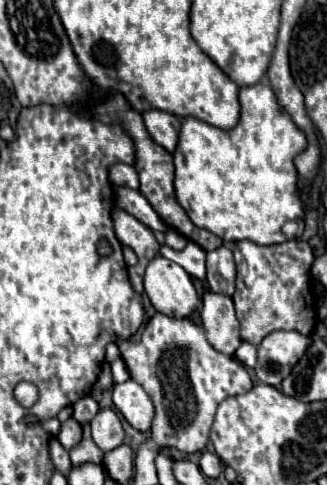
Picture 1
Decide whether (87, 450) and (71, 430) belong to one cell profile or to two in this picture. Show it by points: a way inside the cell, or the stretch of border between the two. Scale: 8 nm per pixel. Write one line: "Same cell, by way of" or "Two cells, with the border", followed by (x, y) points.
Two cells, with the border (69, 451), (71, 450), (71, 448), (78, 446), (79, 442), (81, 442), (83, 437), (82, 425)

